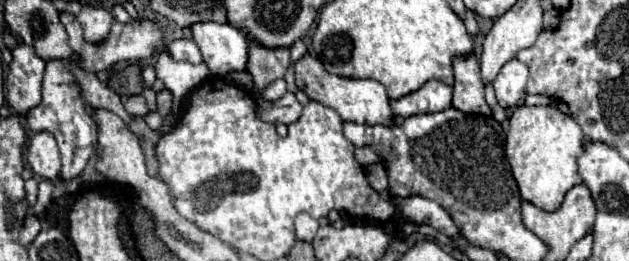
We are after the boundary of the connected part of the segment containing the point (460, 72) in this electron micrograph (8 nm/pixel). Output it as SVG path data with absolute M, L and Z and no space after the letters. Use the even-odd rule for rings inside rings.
M474 53L456 55L454 67L454 99L452 107L462 113L490 115L490 107L484 101L484 83L480 79L480 65Z

